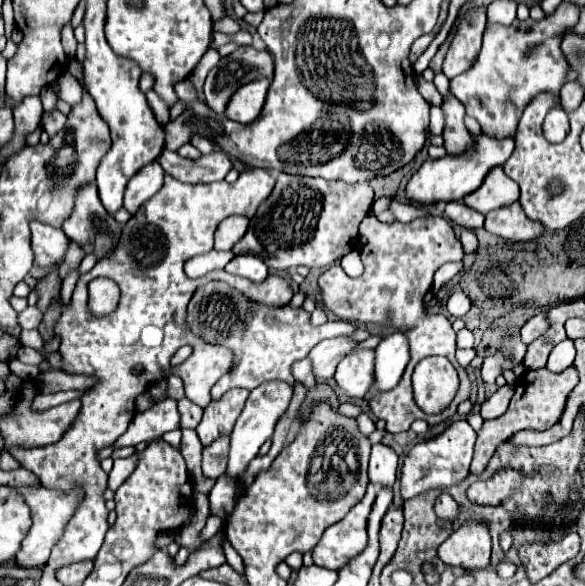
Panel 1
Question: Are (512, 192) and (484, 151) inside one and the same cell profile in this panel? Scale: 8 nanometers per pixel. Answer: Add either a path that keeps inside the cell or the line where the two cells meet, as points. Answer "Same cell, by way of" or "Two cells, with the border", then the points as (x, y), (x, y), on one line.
Two cells, with the border (463, 201), (467, 194), (475, 192), (481, 186), (491, 168), (495, 166), (503, 167)

